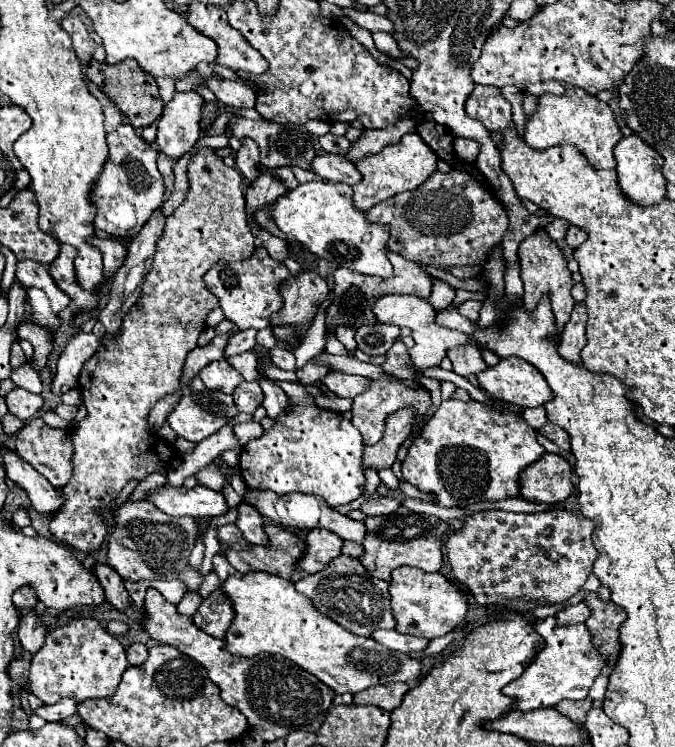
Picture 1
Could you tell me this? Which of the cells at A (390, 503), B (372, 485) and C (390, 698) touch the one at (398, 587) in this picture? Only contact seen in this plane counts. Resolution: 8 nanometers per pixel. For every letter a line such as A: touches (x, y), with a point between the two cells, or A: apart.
A: apart
B: apart
C: apart

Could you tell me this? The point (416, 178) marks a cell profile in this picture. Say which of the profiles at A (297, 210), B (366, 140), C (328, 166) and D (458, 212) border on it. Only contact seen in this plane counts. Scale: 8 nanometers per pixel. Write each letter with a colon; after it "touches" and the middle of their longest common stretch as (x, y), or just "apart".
A: touches (353, 201)
B: touches (384, 147)
C: touches (360, 173)
D: touches (401, 191)

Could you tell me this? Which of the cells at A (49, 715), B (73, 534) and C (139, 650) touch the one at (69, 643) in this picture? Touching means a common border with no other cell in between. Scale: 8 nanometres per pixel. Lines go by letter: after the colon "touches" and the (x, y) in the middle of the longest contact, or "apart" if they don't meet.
A: touches (60, 700)
B: apart
C: touches (126, 658)

